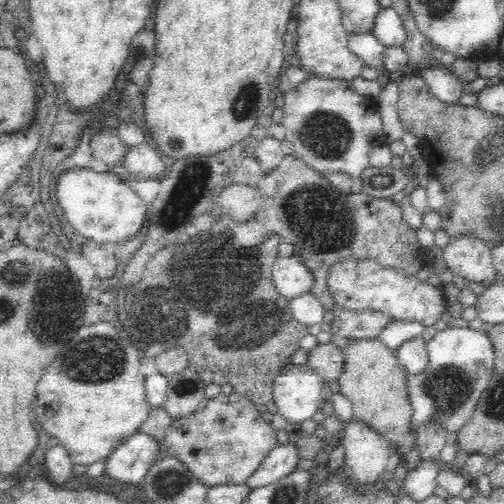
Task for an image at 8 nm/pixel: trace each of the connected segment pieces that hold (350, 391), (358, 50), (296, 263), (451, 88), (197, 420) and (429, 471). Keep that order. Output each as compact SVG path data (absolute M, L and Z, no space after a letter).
M354 339L344 346L344 372L340 374L338 384L340 392L353 406L349 422L364 423L371 426L384 440L388 441L393 453L403 455L416 449L417 433L414 430L412 416L414 409L408 393L408 373L399 363L396 352L376 339Z
M372 32L349 34L348 43L352 51L365 62L365 66L376 68L381 79L388 78L387 70L384 68L384 50L387 46L380 44Z
M280 258L272 266L275 289L288 300L302 296L314 288L314 273L299 258Z
M428 65L420 71L430 91L446 104L453 105L464 94L463 82L441 65Z
M233 390L227 395L218 393L213 397L205 397L200 406L188 416L173 419L168 428L163 443L164 453L180 460L186 468L204 486L211 487L217 484L244 484L256 472L256 469L268 456L268 452L278 443L276 430L271 422L264 420L262 412L256 408L256 403L241 392Z
M437 458L430 460L421 460L421 463L409 472L403 481L403 492L414 502L422 502L431 494L434 494L434 488L437 486L436 477L438 471Z

